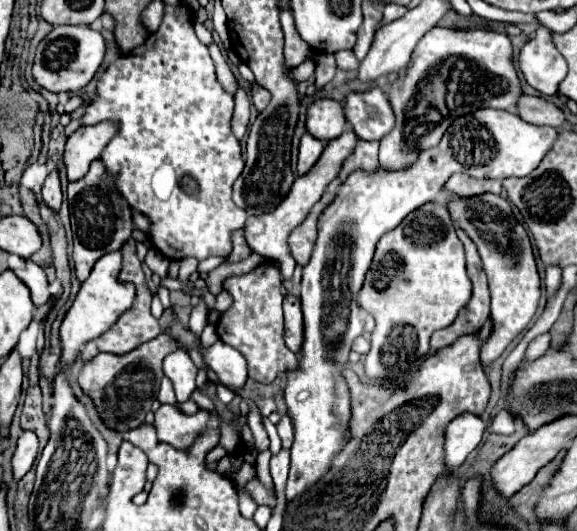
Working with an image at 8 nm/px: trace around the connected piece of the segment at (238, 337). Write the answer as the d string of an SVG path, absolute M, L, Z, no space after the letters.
M263 262L249 274L227 278L223 282L223 288L229 290L235 302L227 312L223 312L217 324L217 332L223 342L227 342L245 356L249 378L261 384L269 384L277 378L279 372L295 368L297 354L293 354L283 342L283 310L281 310L283 294L281 294L279 270L273 264Z

